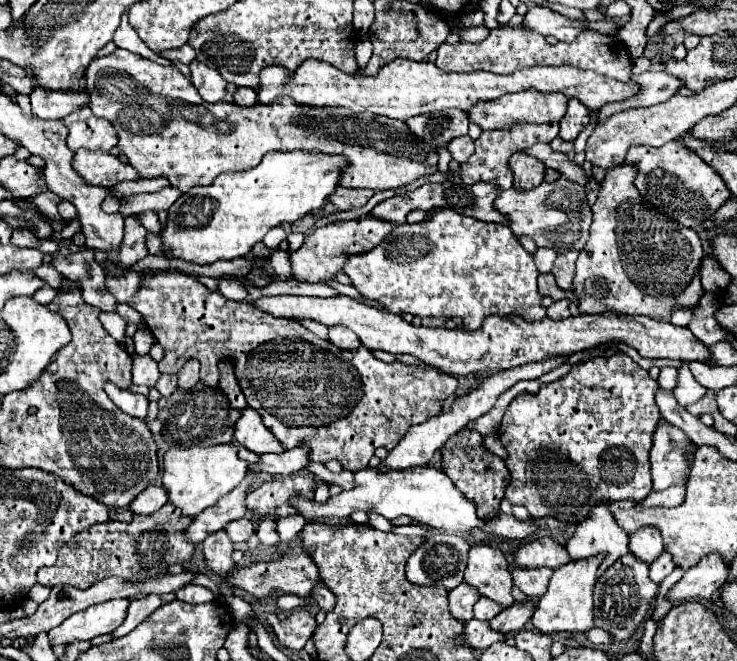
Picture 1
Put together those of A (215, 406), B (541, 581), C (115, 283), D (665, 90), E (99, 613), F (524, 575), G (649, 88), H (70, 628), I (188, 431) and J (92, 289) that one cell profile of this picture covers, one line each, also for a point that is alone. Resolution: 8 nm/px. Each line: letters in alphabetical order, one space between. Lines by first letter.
A I
B F
C
D G
E H
J

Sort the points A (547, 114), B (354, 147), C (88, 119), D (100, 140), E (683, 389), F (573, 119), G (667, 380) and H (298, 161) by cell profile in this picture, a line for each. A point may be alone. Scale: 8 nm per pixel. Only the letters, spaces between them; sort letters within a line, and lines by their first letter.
A
B
C D
E
F
G
H

